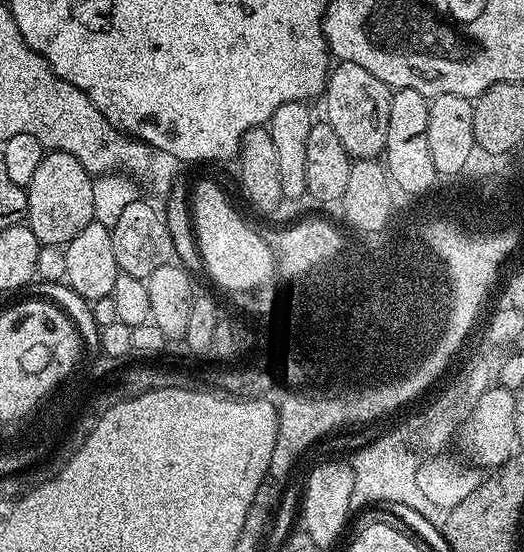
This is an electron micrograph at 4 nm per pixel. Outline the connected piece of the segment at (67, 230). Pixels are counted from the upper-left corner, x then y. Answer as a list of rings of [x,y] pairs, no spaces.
[[[46,152],[27,186],[27,224],[42,245],[64,247],[71,239],[75,239],[75,235],[79,235],[79,231],[83,231],[83,227],[94,221],[93,182],[94,178],[83,167],[83,163],[75,159],[75,155]]]

